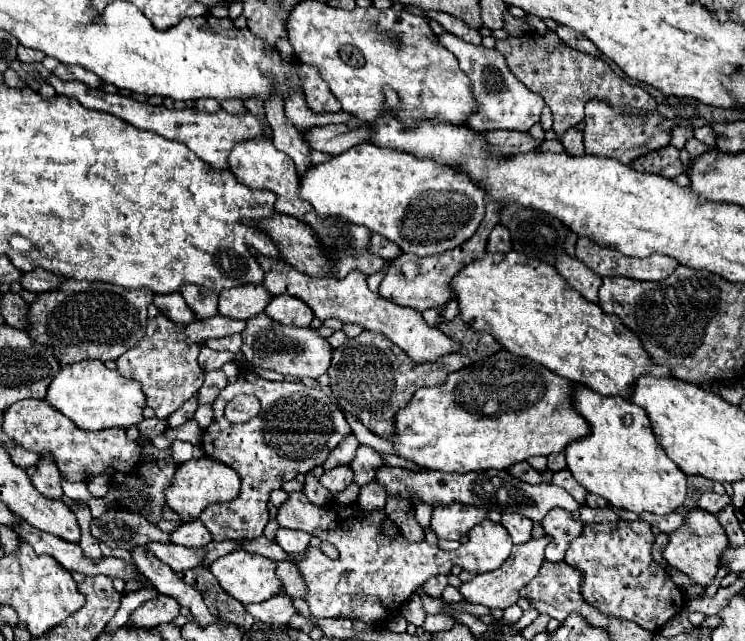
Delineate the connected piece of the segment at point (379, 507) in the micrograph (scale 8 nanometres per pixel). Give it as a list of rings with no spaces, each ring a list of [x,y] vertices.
[[[369,483],[359,491],[359,499],[357,499],[357,507],[361,511],[383,511],[385,509],[385,501],[387,495],[383,495],[383,487],[379,487],[379,483]]]

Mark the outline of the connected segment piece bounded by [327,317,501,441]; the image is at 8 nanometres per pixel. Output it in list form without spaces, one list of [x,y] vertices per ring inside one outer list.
[[[455,317],[451,323],[439,325],[439,329],[449,337],[457,339],[461,343],[461,351],[445,355],[437,359],[437,363],[423,363],[423,365],[415,365],[411,359],[407,359],[407,355],[385,335],[363,331],[355,339],[347,339],[345,345],[333,351],[331,367],[327,371],[331,379],[329,389],[337,397],[339,407],[357,417],[375,435],[381,435],[391,441],[391,431],[395,429],[391,427],[391,417],[395,415],[395,411],[399,411],[399,407],[409,403],[411,395],[419,387],[435,387],[443,383],[449,373],[459,371],[461,367],[467,367],[471,363],[477,363],[501,349],[501,345],[489,333],[467,327],[461,321],[461,317]]]

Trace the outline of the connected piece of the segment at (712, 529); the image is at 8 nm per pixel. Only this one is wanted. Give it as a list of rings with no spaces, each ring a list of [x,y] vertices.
[[[695,507],[695,509],[685,511],[683,525],[677,531],[669,533],[669,543],[663,551],[663,557],[667,559],[667,563],[671,567],[683,571],[693,583],[707,587],[719,571],[719,555],[721,555],[723,547],[727,547],[727,545],[729,545],[727,535],[725,535],[723,527],[719,525],[717,517],[713,513],[707,513],[699,507]]]

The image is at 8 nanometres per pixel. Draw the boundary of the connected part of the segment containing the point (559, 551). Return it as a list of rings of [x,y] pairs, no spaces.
[[[551,509],[543,517],[541,525],[545,529],[545,535],[551,537],[551,543],[545,549],[545,559],[547,561],[563,561],[565,549],[581,533],[583,523],[581,521],[575,521],[569,511]]]

